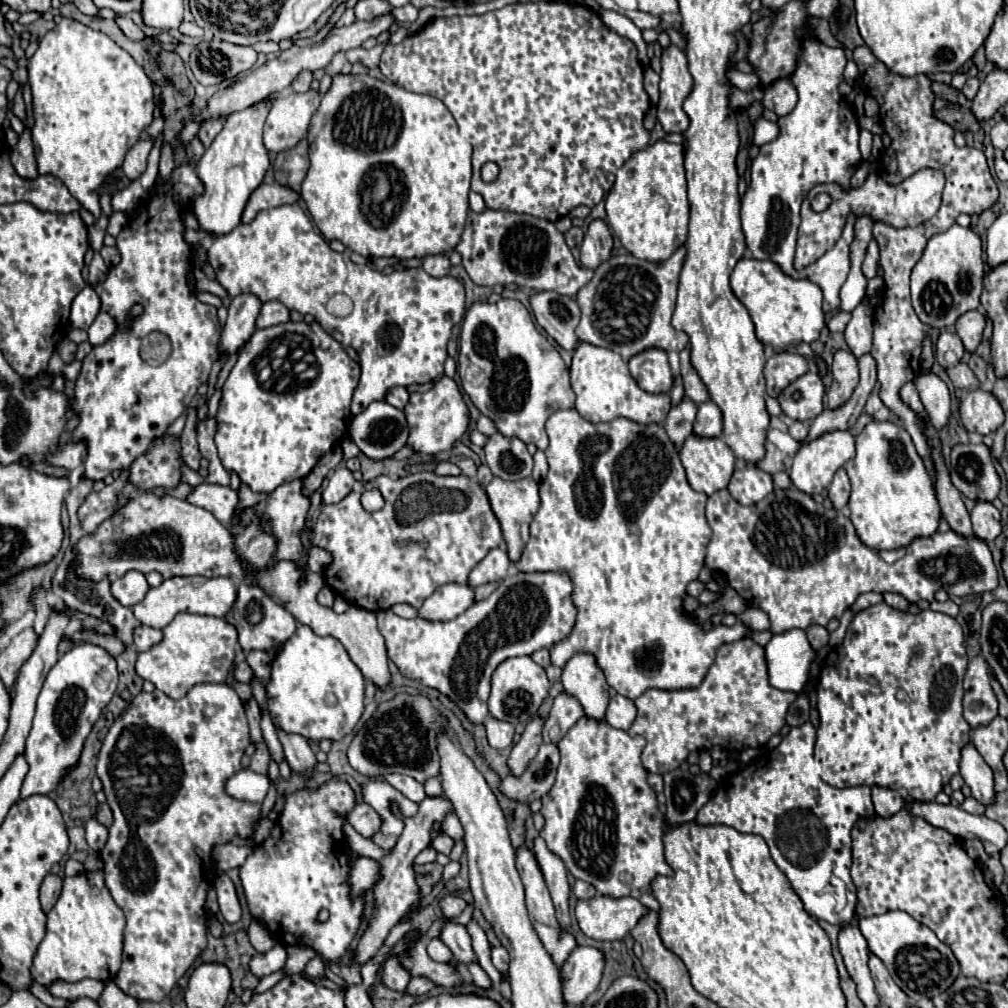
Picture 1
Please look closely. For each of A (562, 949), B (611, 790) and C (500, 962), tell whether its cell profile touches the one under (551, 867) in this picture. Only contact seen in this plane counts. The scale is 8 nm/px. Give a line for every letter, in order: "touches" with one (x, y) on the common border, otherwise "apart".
A: touches (548, 890)
B: touches (554, 853)
C: apart

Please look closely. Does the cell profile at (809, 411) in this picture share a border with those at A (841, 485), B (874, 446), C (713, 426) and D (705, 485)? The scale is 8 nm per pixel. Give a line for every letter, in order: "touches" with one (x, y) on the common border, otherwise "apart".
A: apart
B: apart
C: apart
D: apart

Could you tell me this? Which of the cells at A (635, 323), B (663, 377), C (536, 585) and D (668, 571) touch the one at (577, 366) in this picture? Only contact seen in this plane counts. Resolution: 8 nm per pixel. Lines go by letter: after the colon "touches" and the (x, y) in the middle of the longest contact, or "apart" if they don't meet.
A: touches (605, 348)
B: touches (639, 386)
C: apart
D: touches (615, 418)

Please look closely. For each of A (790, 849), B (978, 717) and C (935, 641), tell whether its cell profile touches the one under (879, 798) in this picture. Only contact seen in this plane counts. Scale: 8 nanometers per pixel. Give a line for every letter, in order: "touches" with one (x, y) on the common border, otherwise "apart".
A: touches (872, 802)
B: apart
C: touches (889, 788)

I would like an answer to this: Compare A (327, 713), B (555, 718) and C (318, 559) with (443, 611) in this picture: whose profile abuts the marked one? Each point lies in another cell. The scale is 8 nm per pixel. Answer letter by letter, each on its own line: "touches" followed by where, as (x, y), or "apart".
A: apart
B: apart
C: apart

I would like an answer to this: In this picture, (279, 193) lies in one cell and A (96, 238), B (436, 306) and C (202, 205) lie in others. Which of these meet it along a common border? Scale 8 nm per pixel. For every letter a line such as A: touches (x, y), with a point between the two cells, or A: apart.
A: apart
B: touches (268, 208)
C: touches (248, 199)

